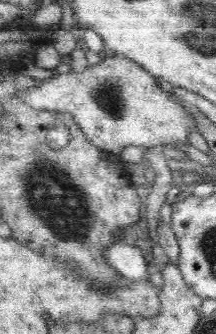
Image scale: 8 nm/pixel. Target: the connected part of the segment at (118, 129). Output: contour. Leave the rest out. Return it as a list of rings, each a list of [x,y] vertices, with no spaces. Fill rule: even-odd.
[[[123,55],[107,57],[99,65],[88,66],[81,73],[59,74],[48,81],[39,90],[22,90],[16,97],[26,101],[29,106],[39,110],[70,113],[77,121],[89,142],[96,144],[105,151],[118,154],[128,145],[145,145],[145,148],[175,147],[177,143],[189,145],[189,133],[197,129],[195,119],[185,111],[185,107],[173,99],[167,91],[158,86],[159,79],[151,77],[149,71],[140,67],[136,61]]]

